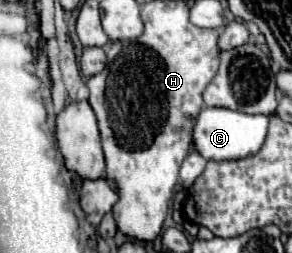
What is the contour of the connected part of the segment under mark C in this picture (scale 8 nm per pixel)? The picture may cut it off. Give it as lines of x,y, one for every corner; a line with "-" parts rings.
205,107
201,109
193,129
195,149
207,161
237,161
255,155
263,147
267,137
267,125
267,115
245,115
241,111
229,111
225,107

